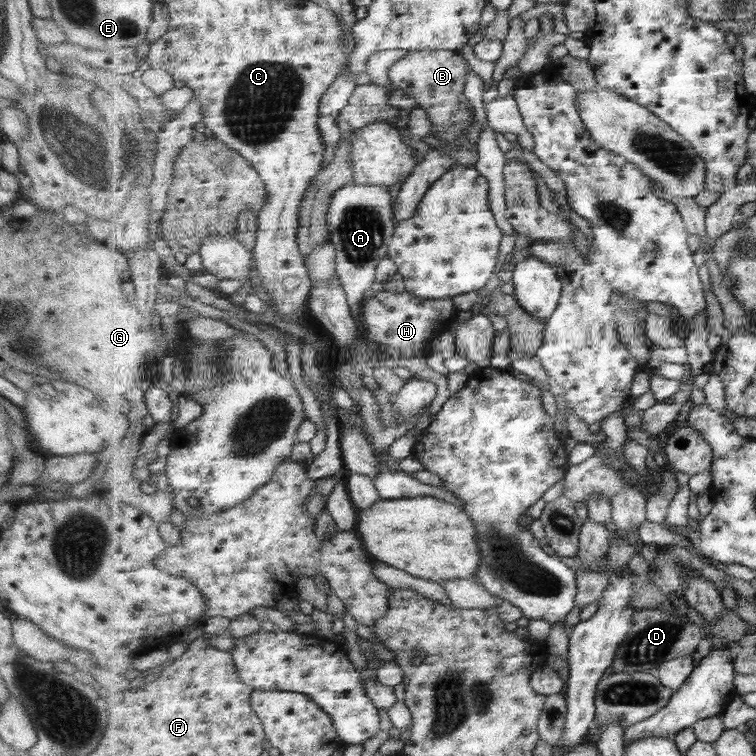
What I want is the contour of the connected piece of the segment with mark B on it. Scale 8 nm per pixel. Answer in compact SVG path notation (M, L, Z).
M409 51L390 71L390 83L401 89L409 98L416 101L416 106L425 109L432 123L431 135L445 143L440 150L455 160L455 165L475 166L479 162L478 146L472 144L466 136L469 126L475 122L473 110L465 98L465 82L472 71L460 52Z

